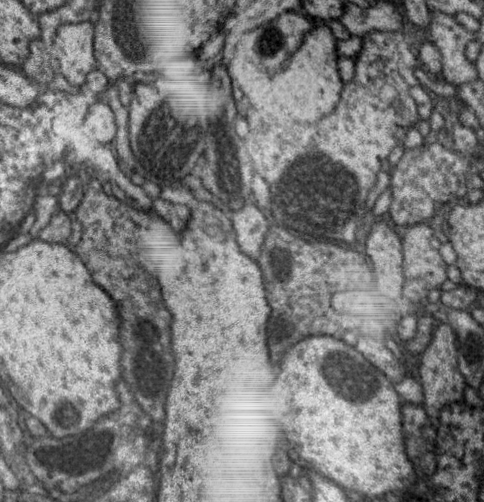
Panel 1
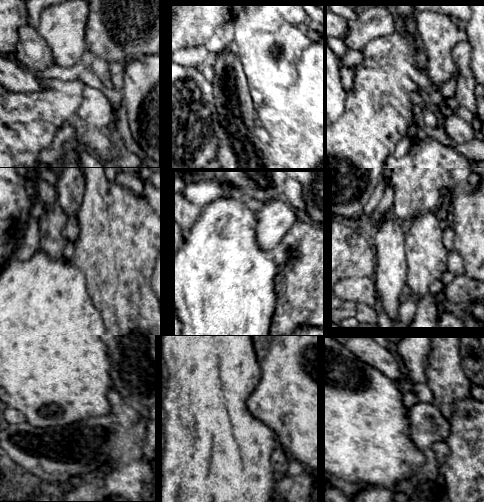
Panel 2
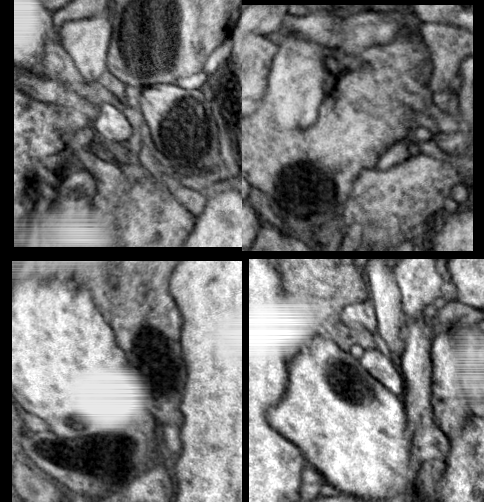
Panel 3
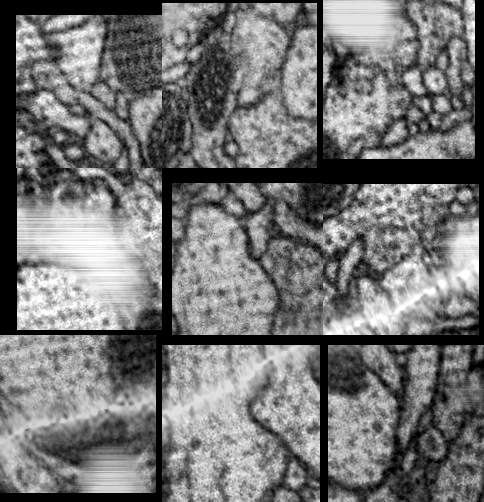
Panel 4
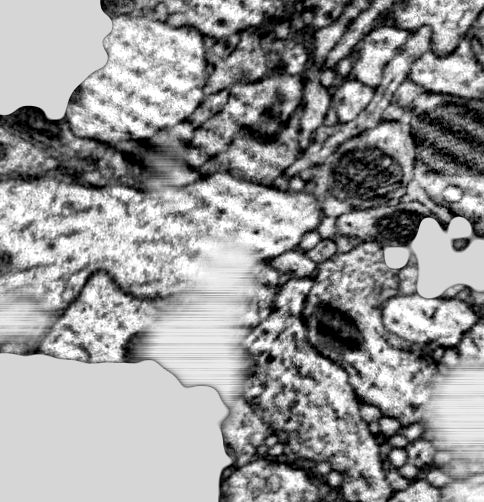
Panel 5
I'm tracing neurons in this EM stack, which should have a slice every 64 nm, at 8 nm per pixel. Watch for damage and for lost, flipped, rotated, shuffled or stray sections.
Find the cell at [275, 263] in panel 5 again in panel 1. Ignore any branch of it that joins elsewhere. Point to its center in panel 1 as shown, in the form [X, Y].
[250, 224]

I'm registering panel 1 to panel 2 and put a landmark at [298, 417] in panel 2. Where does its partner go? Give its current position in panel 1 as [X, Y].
[307, 419]

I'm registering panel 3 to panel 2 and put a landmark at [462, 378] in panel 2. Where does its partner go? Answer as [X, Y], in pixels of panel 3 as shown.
[460, 392]

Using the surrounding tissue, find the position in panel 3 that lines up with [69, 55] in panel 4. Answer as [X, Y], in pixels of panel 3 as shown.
[79, 44]

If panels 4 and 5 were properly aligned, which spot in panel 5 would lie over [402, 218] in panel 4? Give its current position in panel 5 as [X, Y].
[307, 414]

